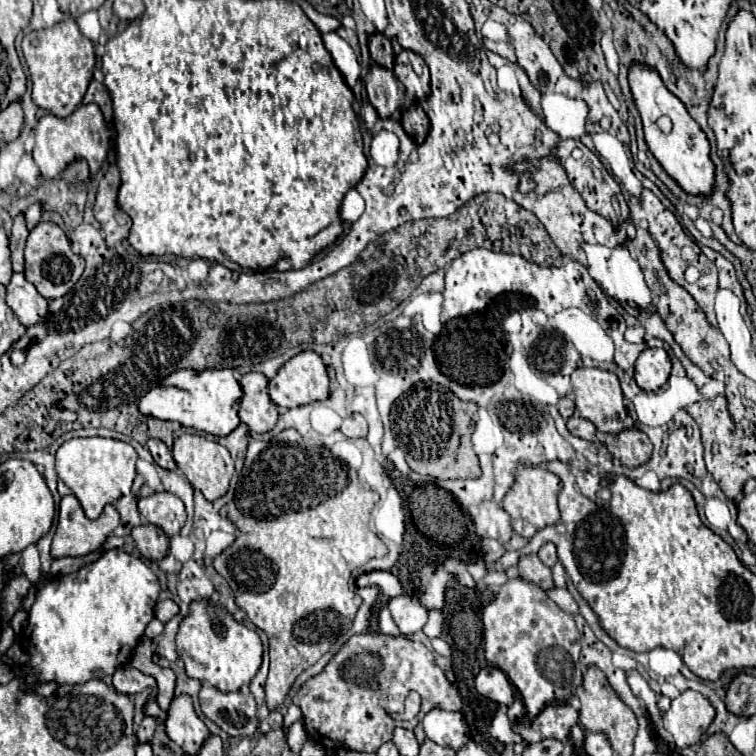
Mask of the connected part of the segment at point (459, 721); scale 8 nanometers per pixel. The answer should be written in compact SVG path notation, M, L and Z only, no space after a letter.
M433 709L425 715L425 719L421 723L425 727L427 739L435 741L437 745L447 745L447 747L459 749L469 739L469 723L461 711L447 713L441 709Z

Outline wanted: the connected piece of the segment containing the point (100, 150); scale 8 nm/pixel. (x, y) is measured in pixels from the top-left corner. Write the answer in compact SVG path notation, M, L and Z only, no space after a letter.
M87 103L79 105L69 117L55 117L55 115L41 117L39 125L35 127L35 147L31 155L41 169L41 175L47 179L57 179L63 173L63 169L77 159L85 159L89 163L91 175L95 175L107 161L109 151L113 149L113 141L115 131L105 121L99 105Z

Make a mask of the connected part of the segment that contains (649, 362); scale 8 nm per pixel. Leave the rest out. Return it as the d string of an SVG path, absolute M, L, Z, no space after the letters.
M643 349L635 363L635 381L643 391L657 391L671 373L671 359L665 349Z

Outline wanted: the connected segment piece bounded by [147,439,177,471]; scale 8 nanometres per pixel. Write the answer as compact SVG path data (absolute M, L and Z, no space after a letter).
M149 439L147 441L147 447L149 447L149 451L151 451L151 455L153 455L153 459L155 459L155 463L159 467L169 469L169 471L175 471L177 469L177 463L175 463L171 451L167 449L167 445L161 439Z

